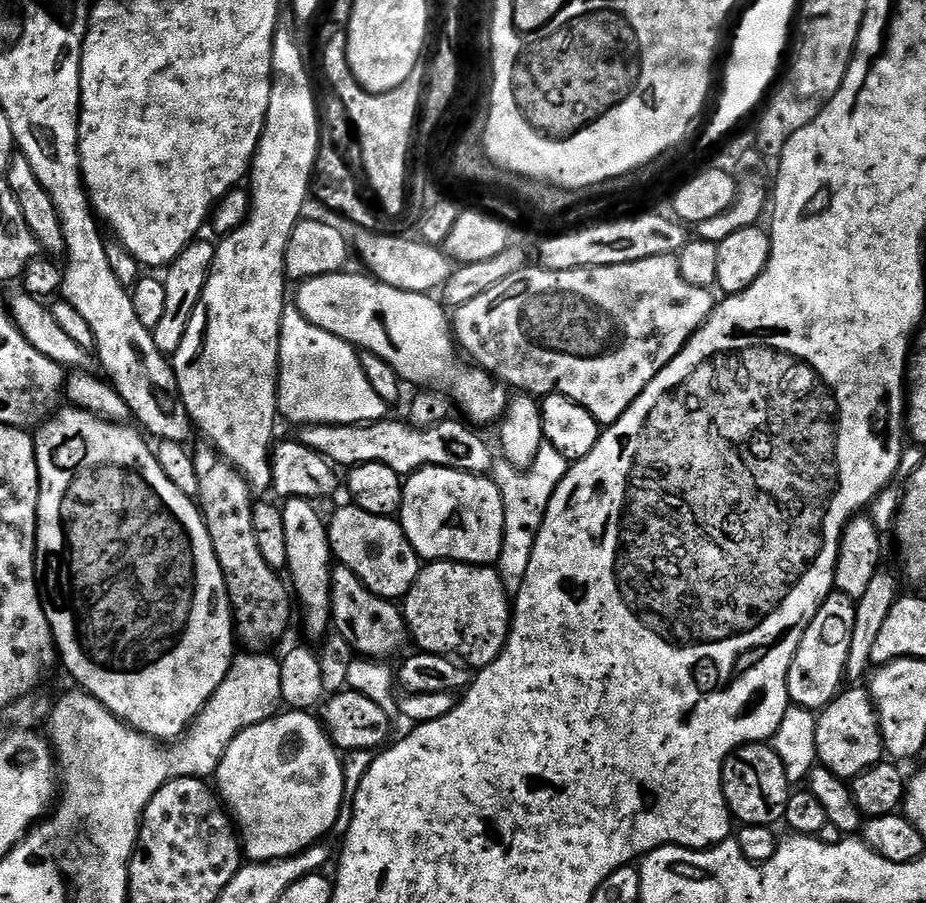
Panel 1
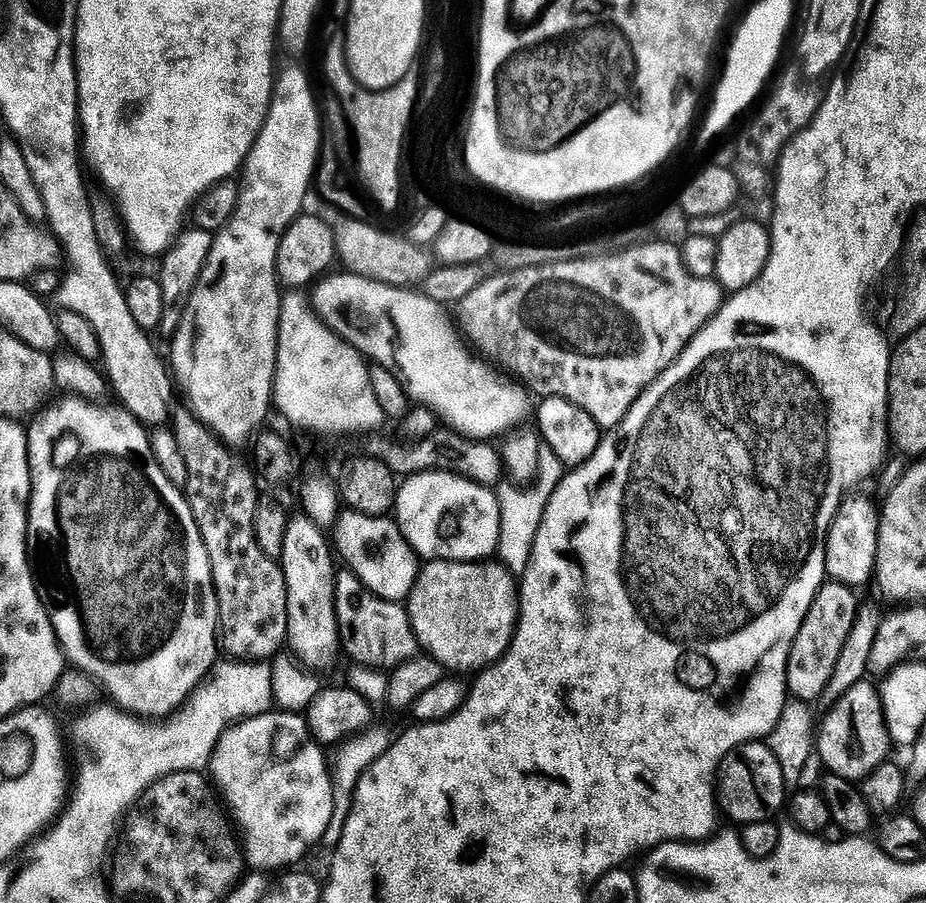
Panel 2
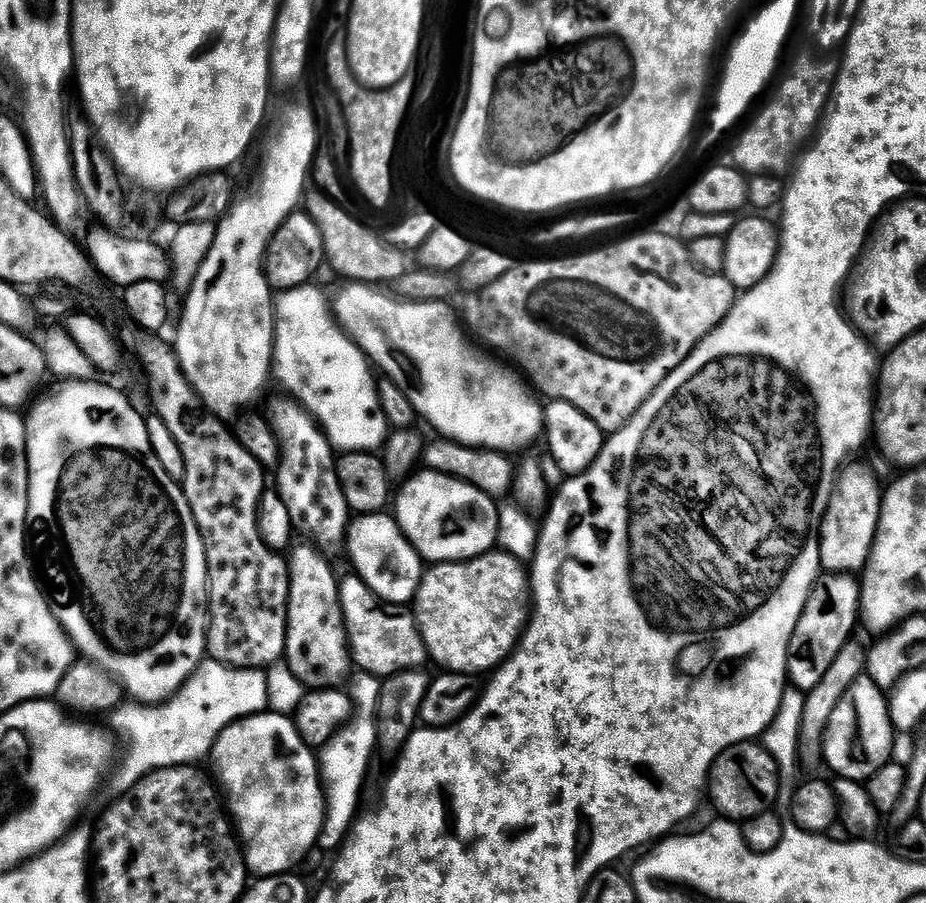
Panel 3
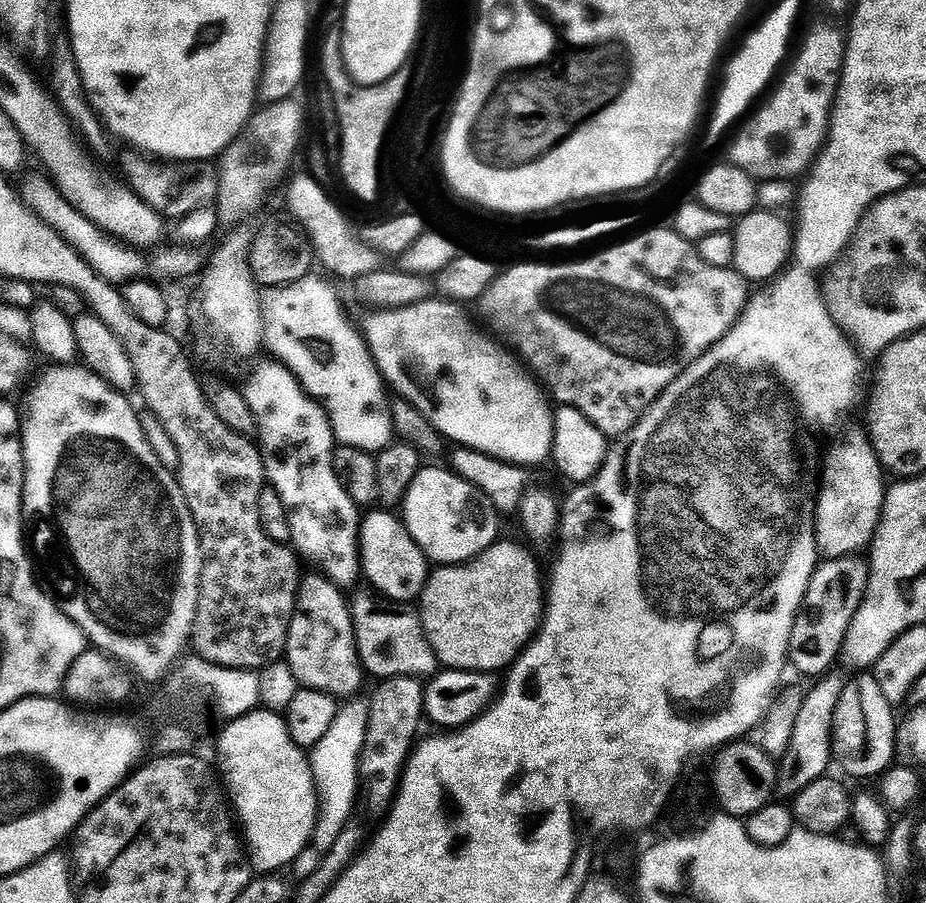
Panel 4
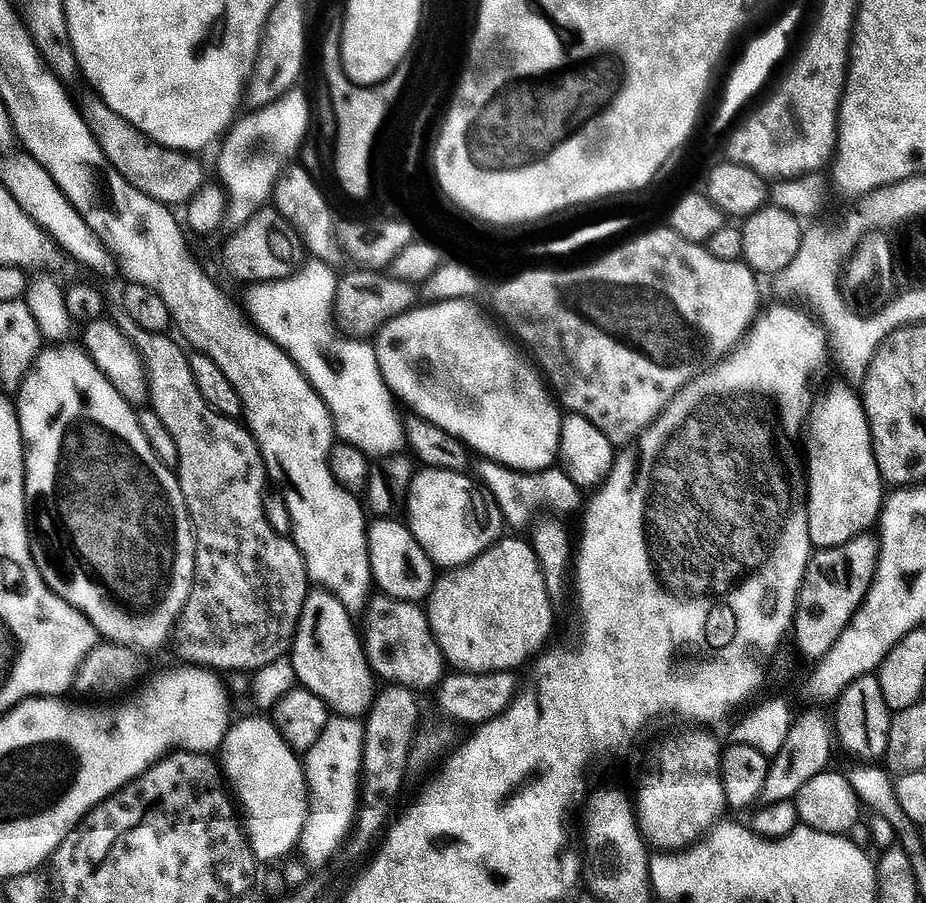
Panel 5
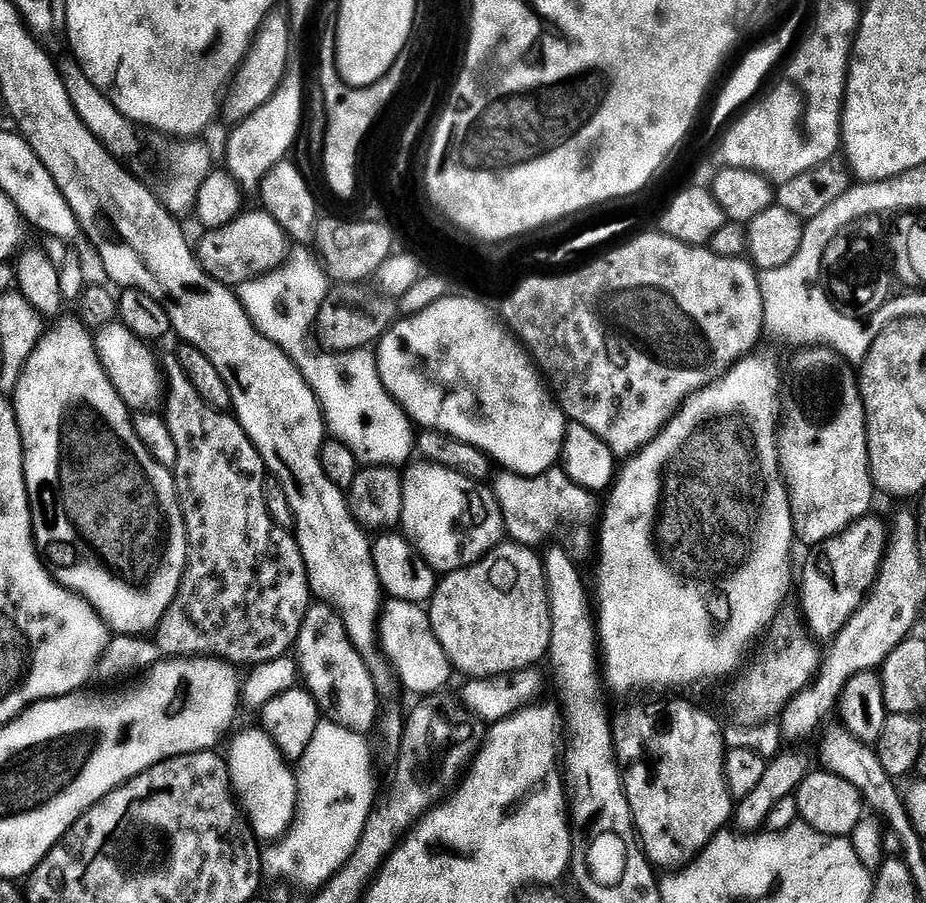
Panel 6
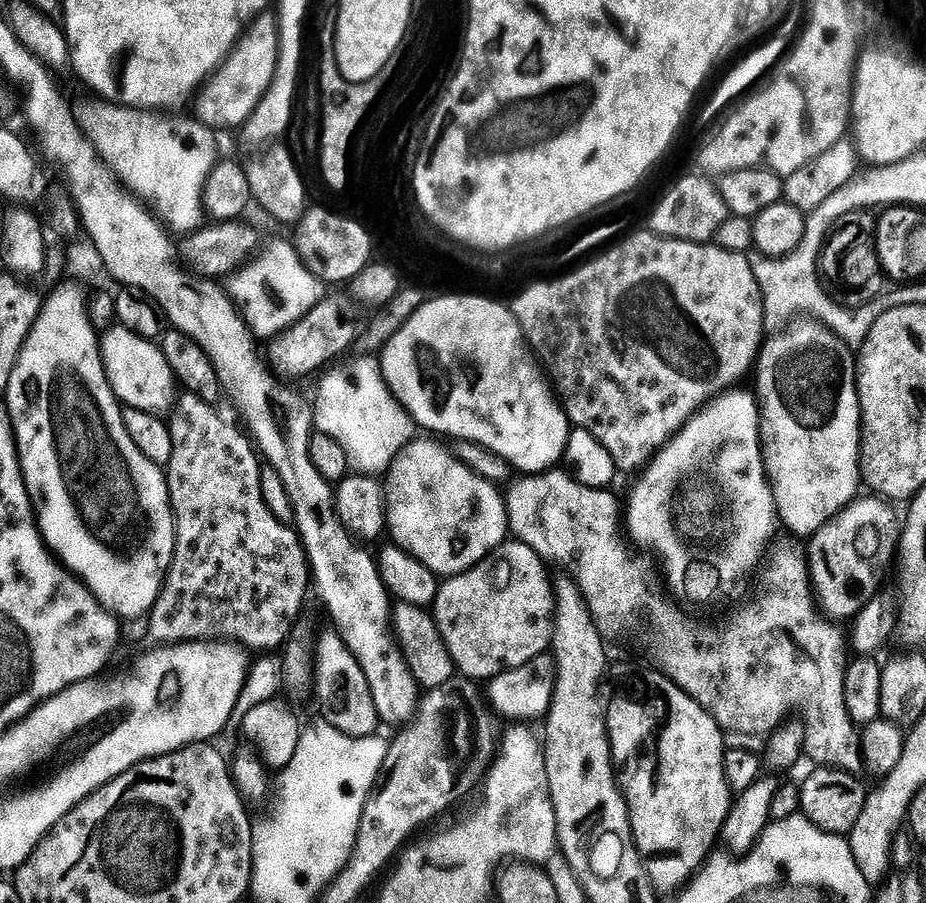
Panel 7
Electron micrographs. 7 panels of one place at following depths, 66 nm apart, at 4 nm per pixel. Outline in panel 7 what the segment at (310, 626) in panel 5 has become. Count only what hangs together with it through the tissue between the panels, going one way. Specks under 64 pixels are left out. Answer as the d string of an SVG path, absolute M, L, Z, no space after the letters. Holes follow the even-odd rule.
M329 630L324 637L319 637L314 648L314 696L320 699L319 715L334 730L342 730L342 734L362 738L375 736L382 721L376 713L374 694L370 694L370 684L366 682L366 674L362 674L362 666L350 654L343 635L335 630Z

